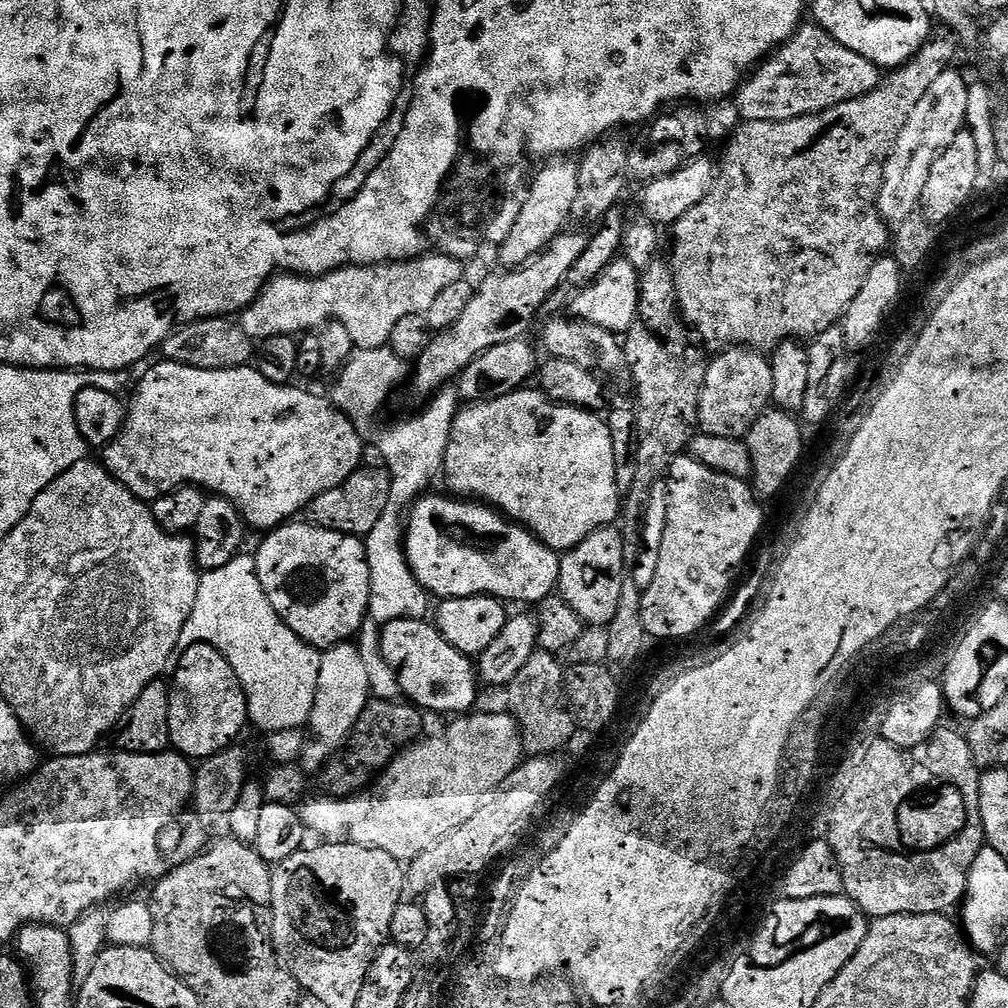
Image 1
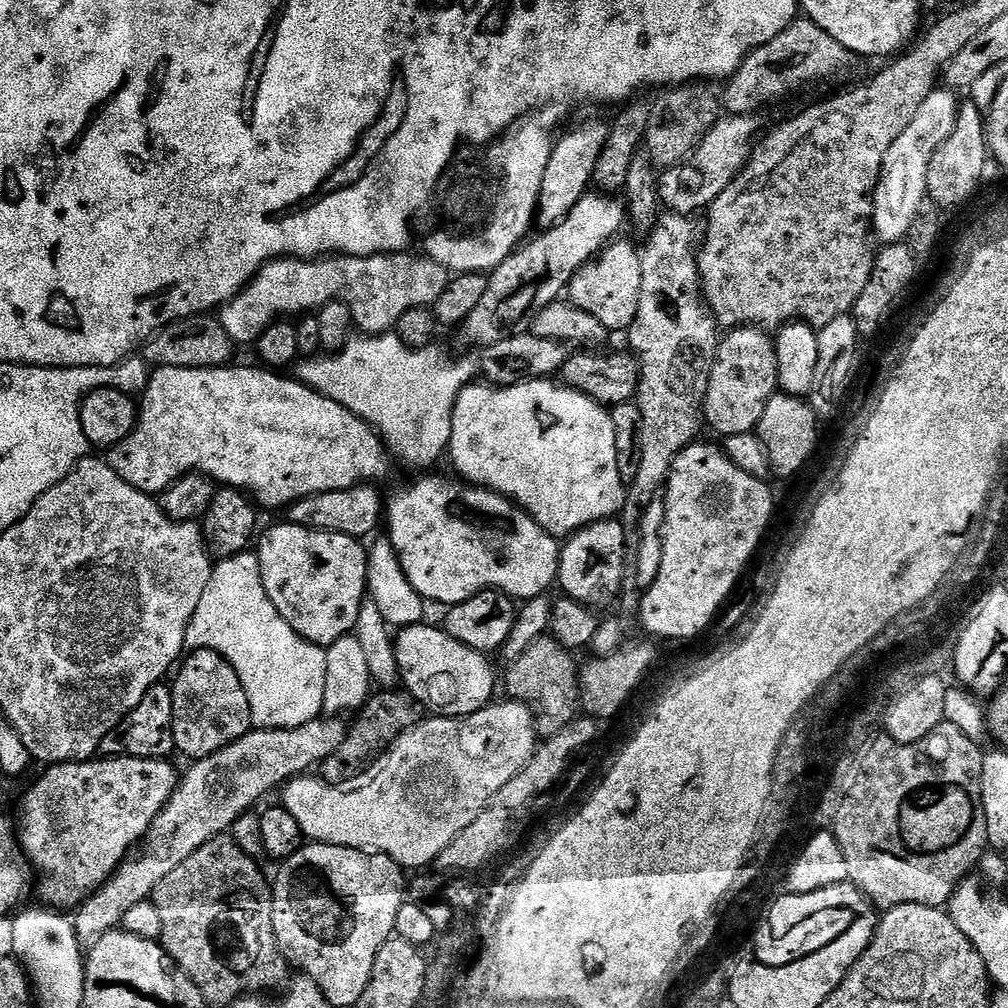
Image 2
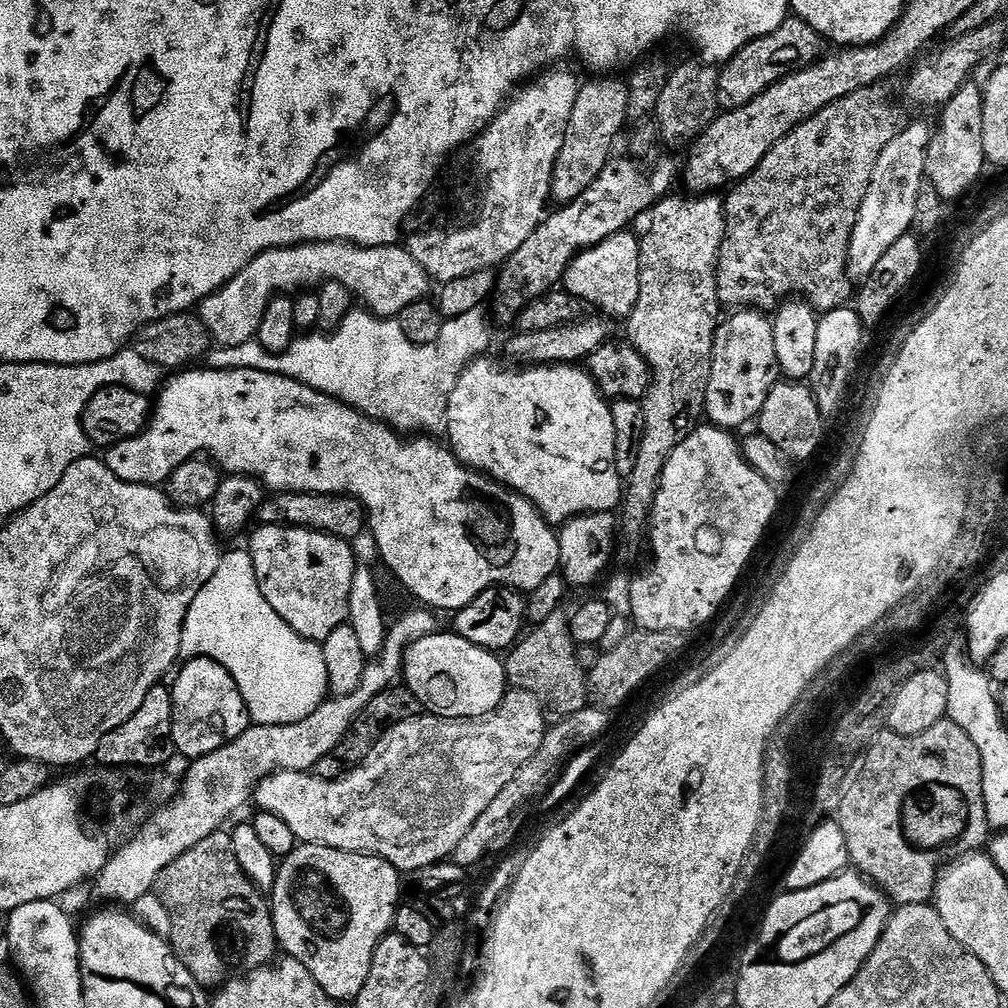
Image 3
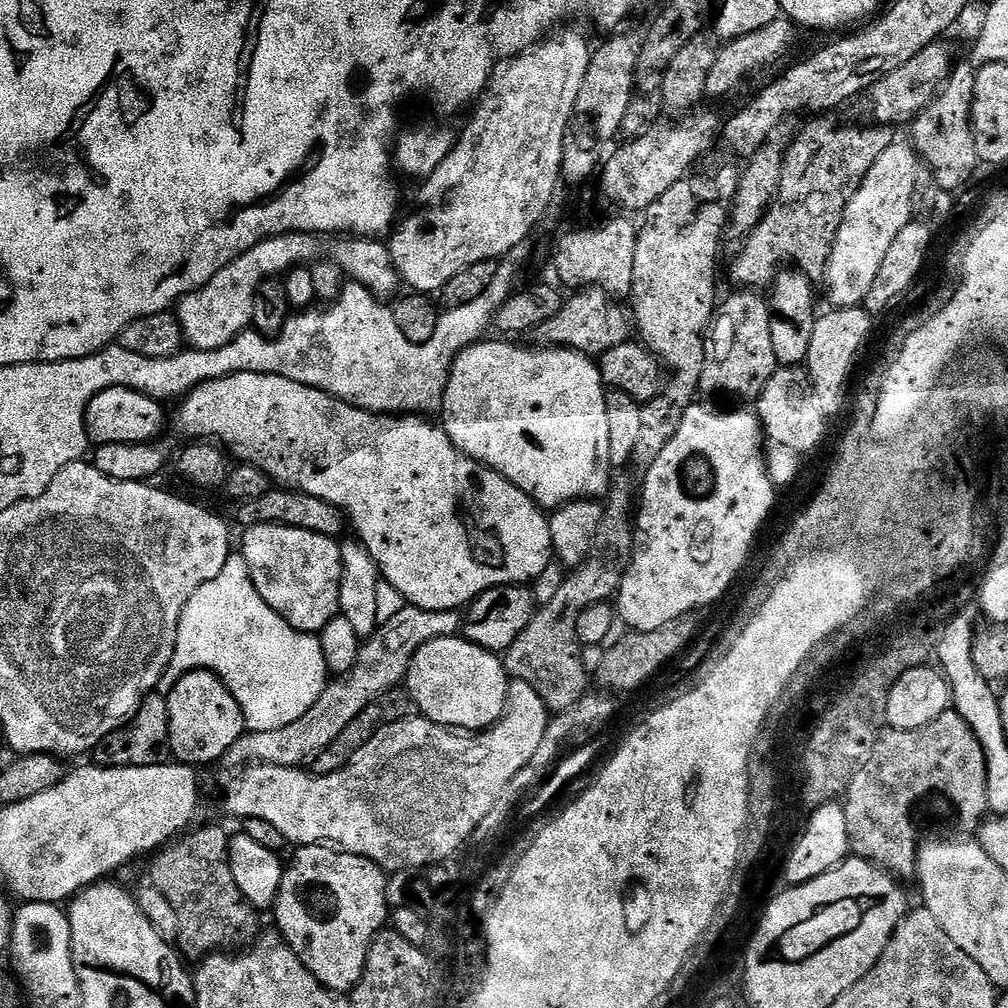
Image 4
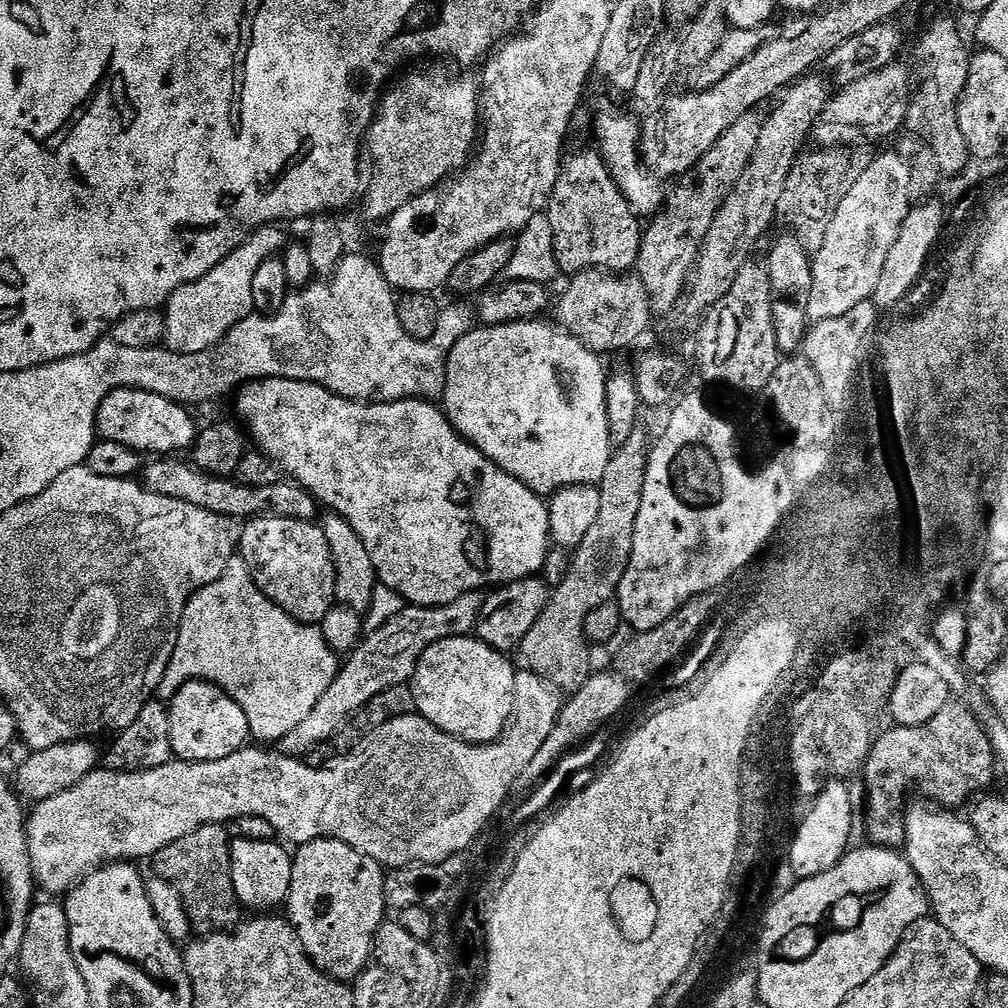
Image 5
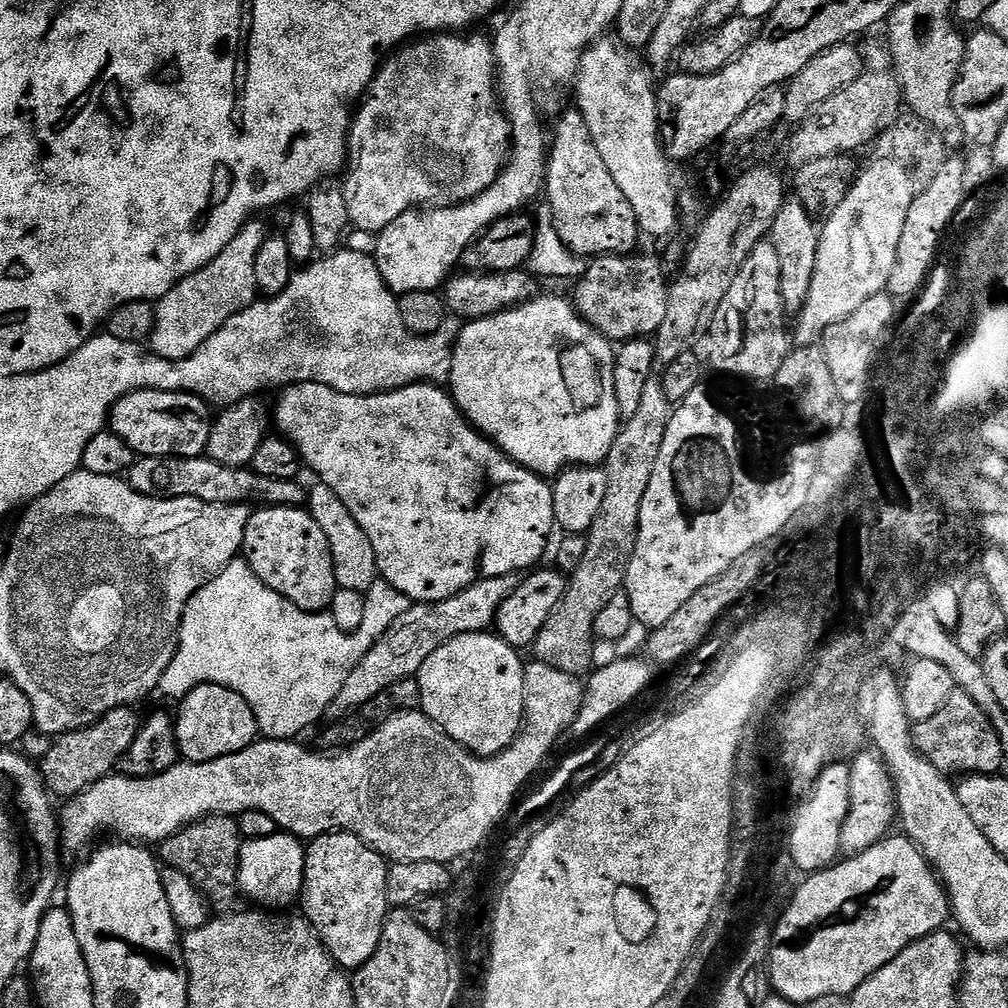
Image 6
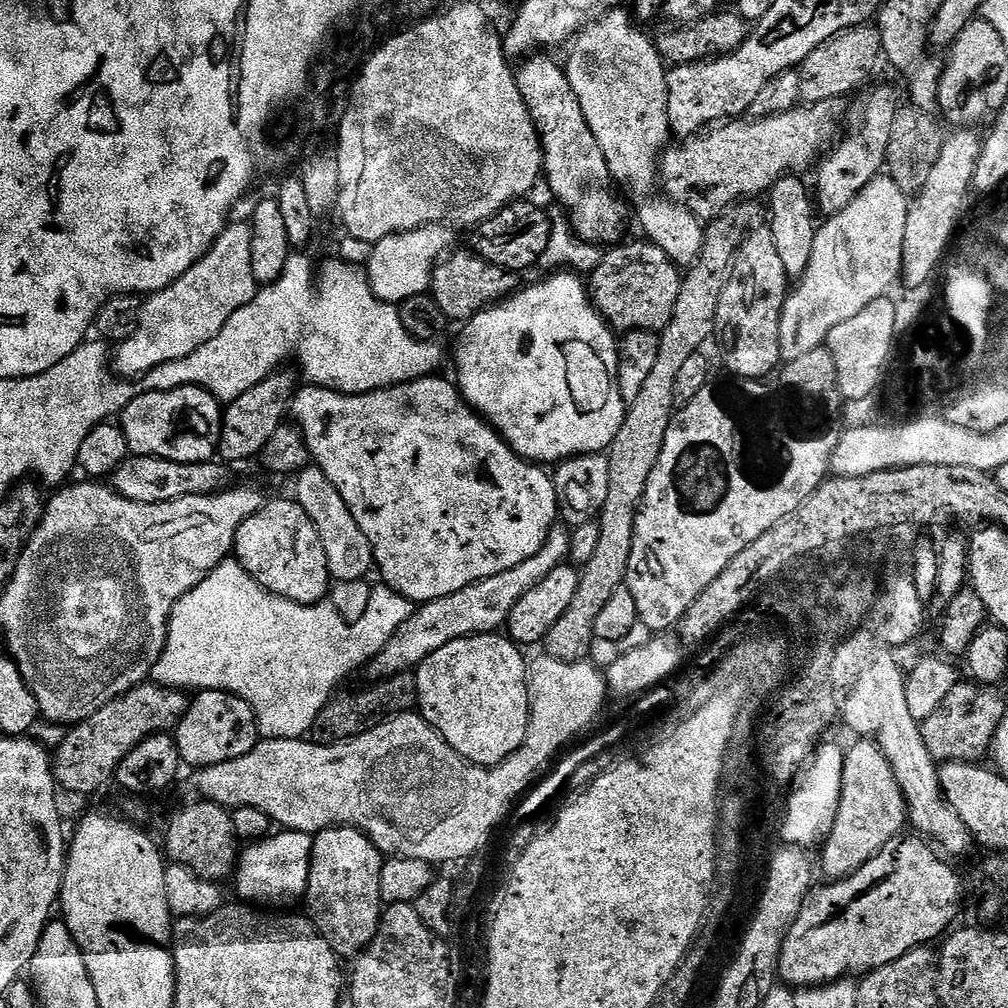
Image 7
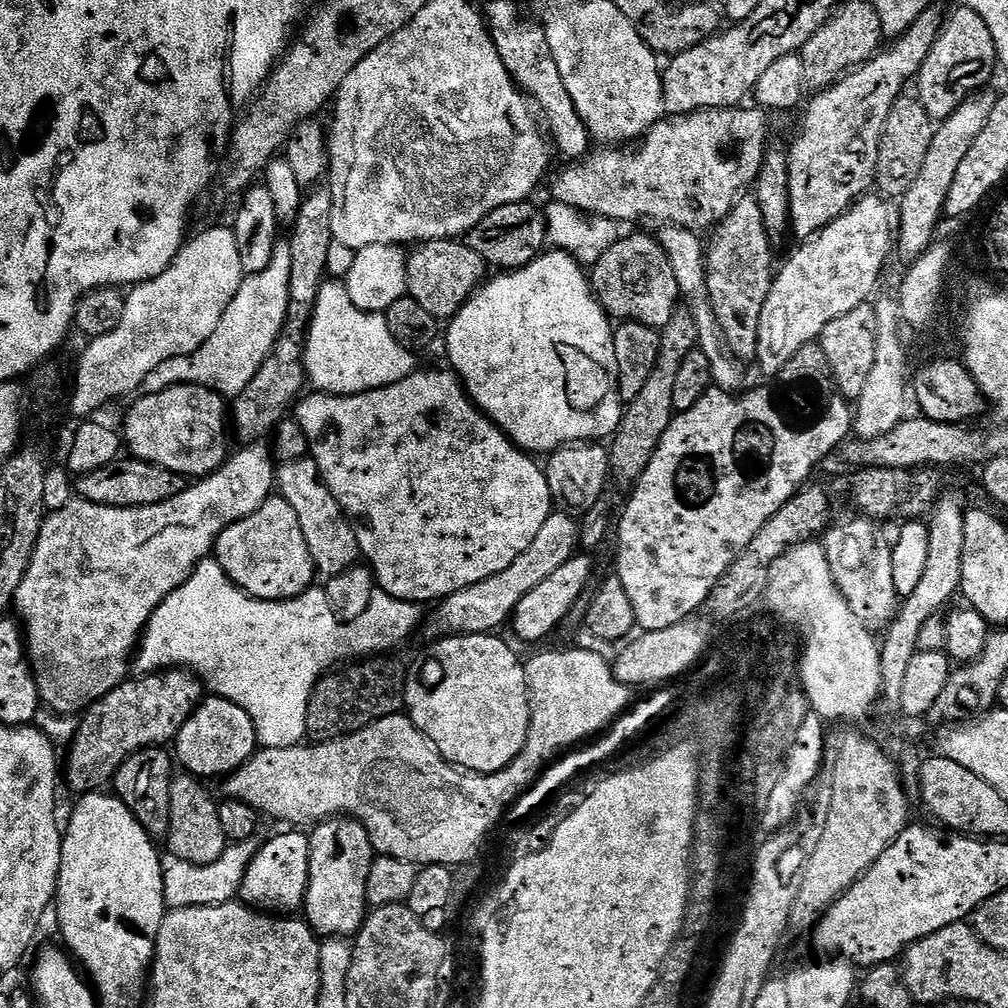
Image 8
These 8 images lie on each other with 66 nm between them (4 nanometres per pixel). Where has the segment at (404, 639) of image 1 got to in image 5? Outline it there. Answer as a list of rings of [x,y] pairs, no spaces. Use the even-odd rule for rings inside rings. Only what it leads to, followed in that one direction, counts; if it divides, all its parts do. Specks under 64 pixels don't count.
[[[451,636],[448,640],[439,640],[422,654],[410,681],[412,693],[416,695],[416,712],[434,726],[438,726],[440,731],[457,736],[467,744],[493,744],[512,719],[512,711],[516,705],[516,674],[513,661],[505,653],[483,644],[479,638]]]

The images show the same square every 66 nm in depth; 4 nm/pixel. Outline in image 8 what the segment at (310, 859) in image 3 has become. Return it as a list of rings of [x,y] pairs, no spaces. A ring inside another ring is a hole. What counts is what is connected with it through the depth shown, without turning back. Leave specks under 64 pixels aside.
[[[333,818],[317,823],[310,832],[310,874],[308,893],[304,899],[303,915],[309,924],[324,938],[352,938],[368,919],[368,879],[372,861],[378,855],[372,842],[372,834],[356,818]]]

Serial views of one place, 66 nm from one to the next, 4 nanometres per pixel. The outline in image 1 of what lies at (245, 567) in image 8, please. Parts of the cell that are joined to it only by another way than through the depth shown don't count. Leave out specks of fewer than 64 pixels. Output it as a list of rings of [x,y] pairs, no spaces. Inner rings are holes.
[[[285,522],[279,528],[273,528],[254,552],[258,582],[262,582],[262,590],[266,598],[270,598],[270,606],[298,634],[300,640],[317,650],[327,650],[336,644],[351,641],[364,625],[368,616],[368,603],[372,601],[372,583],[370,582],[370,566],[366,558],[364,540],[359,536],[347,536],[334,530],[315,528],[307,522]]]

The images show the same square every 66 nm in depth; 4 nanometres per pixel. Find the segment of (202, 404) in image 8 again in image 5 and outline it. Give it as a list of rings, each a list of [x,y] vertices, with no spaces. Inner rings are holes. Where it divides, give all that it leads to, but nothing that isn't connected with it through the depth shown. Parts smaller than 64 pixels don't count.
[[[119,388],[106,394],[106,398],[96,415],[96,431],[100,440],[118,442],[118,446],[126,446],[141,454],[156,452],[152,454],[164,458],[169,454],[180,454],[176,452],[187,453],[196,443],[198,424],[192,421],[192,416],[188,412],[191,411],[185,405],[174,402],[170,398],[162,398],[162,394],[154,394],[141,388]]]

